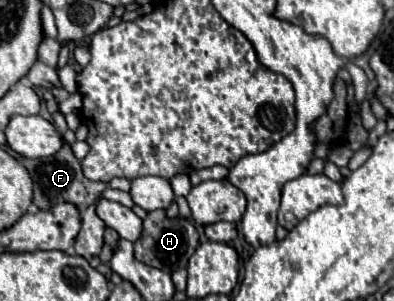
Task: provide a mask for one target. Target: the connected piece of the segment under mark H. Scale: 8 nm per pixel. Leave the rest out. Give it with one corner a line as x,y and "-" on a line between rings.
152,210
148,212
148,216
142,220
144,222
144,230
142,230
142,236
134,242
134,252
136,252
136,258
148,266
154,266
154,268
160,268
168,274
176,272
180,266
186,268
188,264
188,258
194,254
196,246
200,244
198,240
198,232
194,228
194,224
182,216
176,218
168,218
166,216
166,210

